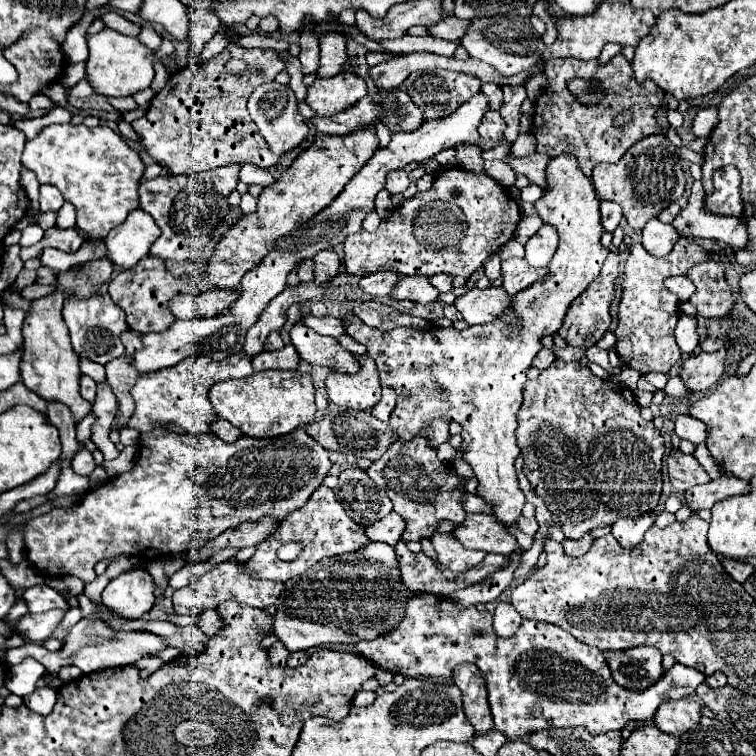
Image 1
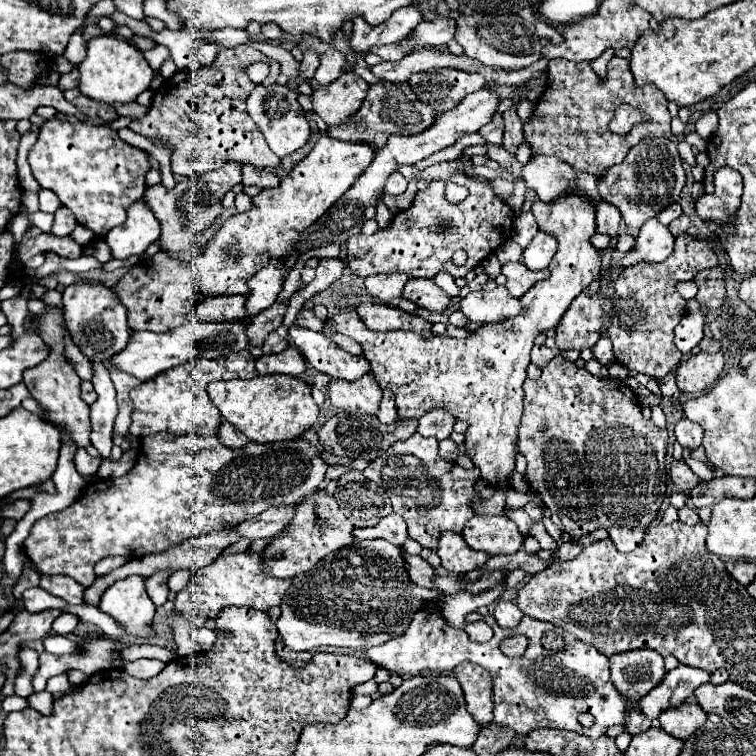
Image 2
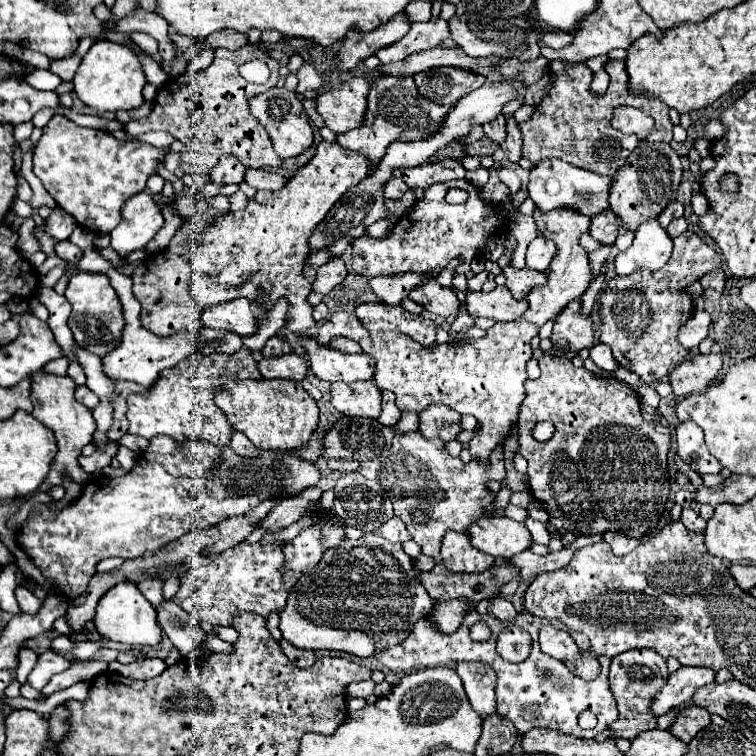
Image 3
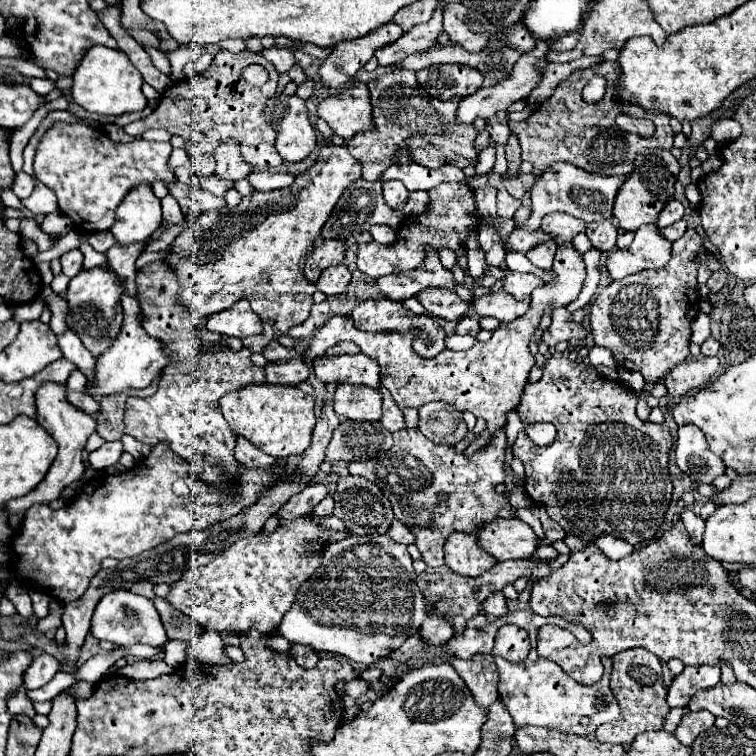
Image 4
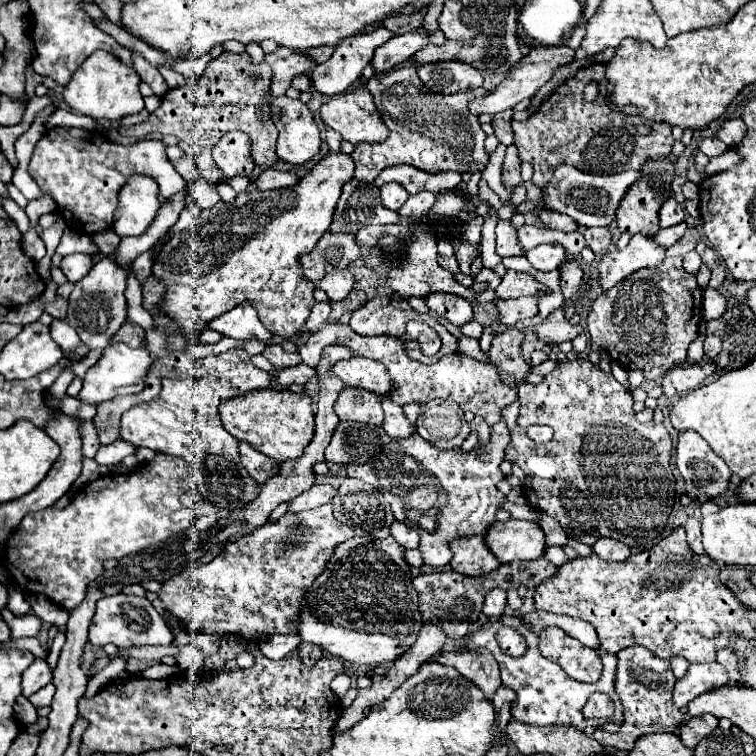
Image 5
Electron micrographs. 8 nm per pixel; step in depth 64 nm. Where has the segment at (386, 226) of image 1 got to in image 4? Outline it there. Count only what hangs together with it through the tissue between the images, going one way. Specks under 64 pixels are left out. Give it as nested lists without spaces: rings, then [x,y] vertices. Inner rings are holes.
[[[442,182],[440,186],[428,190],[430,202],[428,208],[418,216],[408,216],[404,224],[396,230],[396,242],[392,244],[378,244],[378,242],[366,242],[358,244],[358,256],[356,266],[362,274],[380,278],[386,274],[400,274],[410,272],[422,266],[428,258],[428,248],[436,250],[438,254],[448,248],[456,254],[458,266],[462,270],[468,270],[468,238],[470,234],[478,232],[478,214],[476,214],[476,200],[470,186],[462,182]]]

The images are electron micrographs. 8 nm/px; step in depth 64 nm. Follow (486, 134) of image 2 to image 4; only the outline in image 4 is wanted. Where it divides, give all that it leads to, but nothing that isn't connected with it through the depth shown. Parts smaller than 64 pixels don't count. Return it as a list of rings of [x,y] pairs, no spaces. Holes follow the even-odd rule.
[[[502,112],[502,114],[496,114],[494,118],[490,118],[490,120],[486,122],[486,130],[488,130],[488,134],[492,136],[494,142],[506,144],[508,134],[510,134],[510,128],[508,128],[508,114]]]

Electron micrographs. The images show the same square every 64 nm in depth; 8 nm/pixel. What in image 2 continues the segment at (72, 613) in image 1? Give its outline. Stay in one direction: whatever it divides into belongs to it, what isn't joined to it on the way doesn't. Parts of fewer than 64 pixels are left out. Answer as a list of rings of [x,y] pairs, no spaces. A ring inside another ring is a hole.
[[[64,612],[53,622],[52,629],[65,636],[73,633],[78,622],[79,618],[76,615]]]

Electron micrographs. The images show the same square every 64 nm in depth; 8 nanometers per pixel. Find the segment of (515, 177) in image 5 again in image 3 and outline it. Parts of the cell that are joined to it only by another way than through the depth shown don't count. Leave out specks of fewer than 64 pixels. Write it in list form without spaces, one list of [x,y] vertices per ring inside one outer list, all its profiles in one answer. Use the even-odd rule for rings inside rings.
[[[506,116],[506,142],[502,144],[502,150],[510,162],[518,162],[522,156],[522,132],[518,130],[518,122],[514,116]]]

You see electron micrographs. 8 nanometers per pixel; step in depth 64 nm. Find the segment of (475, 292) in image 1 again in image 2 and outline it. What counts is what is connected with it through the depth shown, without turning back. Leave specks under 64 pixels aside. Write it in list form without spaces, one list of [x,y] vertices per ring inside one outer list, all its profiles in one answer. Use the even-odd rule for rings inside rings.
[[[496,286],[492,292],[468,292],[468,296],[460,300],[460,312],[470,322],[502,322],[518,316],[520,310],[520,300],[512,298],[504,286]]]

